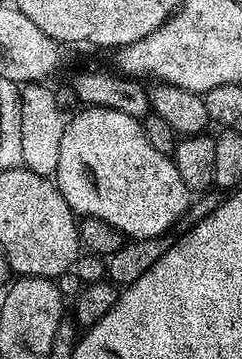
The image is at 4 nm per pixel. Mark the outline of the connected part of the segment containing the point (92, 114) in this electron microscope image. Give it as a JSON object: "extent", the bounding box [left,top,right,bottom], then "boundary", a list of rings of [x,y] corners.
{"extent":[54,106,190,240],"boundary":[[[84,106],[65,121],[54,181],[73,214],[102,220],[128,240],[165,237],[167,230],[187,215],[190,205],[190,192],[178,176],[176,163],[169,155],[150,148],[141,119],[114,108]]]}

